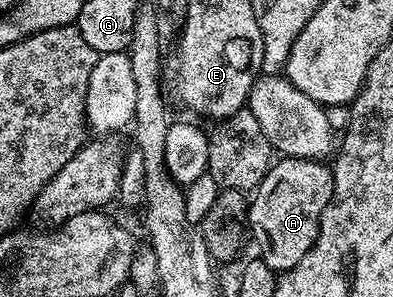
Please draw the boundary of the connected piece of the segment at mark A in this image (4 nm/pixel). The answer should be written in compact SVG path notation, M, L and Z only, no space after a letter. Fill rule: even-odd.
M279 157L271 165L264 180L260 180L260 184L253 190L252 197L249 199L248 226L251 231L262 229L262 234L266 237L264 257L275 272L285 272L296 268L296 264L300 264L300 260L304 260L304 256L308 256L308 252L318 241L318 229L322 227L322 214L326 210L326 205L332 200L333 191L333 169L325 161L312 158Z

